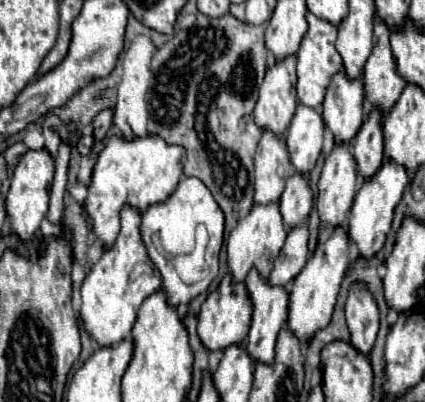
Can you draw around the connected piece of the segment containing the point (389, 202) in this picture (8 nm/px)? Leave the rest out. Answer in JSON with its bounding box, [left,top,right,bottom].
[348,161,408,259]

